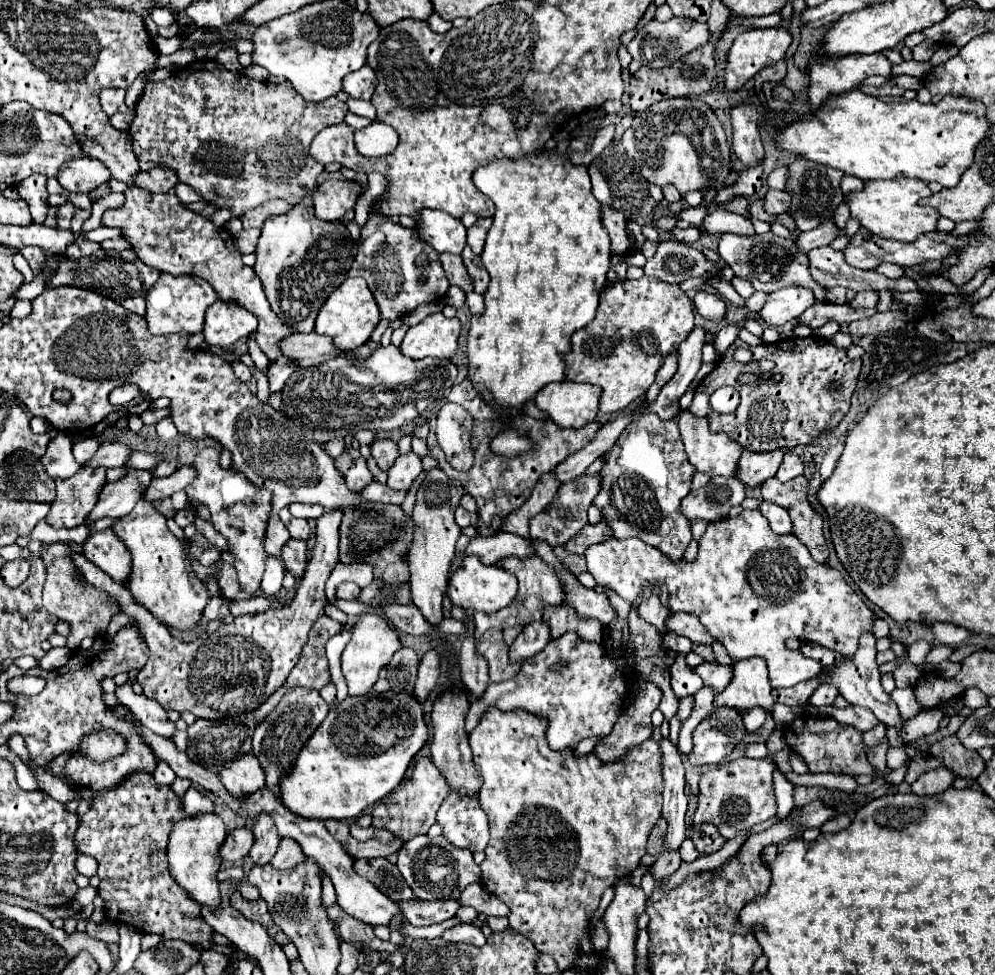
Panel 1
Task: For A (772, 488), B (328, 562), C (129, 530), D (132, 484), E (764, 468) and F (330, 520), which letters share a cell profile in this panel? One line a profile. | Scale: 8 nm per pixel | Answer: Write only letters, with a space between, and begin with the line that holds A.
A
B F
C
D
E

